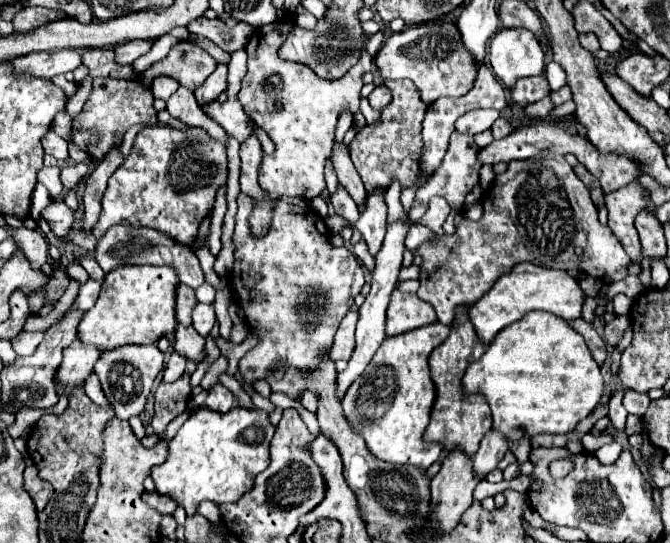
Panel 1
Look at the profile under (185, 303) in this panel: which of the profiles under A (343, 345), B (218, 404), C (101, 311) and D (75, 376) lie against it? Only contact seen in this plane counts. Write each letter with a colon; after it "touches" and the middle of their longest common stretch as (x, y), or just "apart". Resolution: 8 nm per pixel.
A: apart
B: apart
C: touches (174, 303)
D: apart

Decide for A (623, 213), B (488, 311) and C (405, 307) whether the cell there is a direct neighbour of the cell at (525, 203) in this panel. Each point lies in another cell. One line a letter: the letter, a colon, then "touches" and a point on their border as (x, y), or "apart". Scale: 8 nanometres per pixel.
A: touches (619, 243)
B: touches (512, 267)
C: touches (429, 304)

